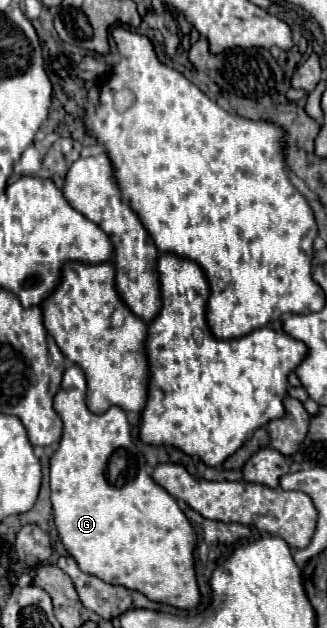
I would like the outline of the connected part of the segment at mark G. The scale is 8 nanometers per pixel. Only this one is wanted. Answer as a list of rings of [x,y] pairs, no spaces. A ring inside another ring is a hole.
[[[74,365],[64,371],[60,389],[54,395],[54,411],[60,415],[64,431],[58,449],[50,457],[50,501],[62,545],[84,573],[96,575],[104,583],[128,587],[146,595],[150,601],[194,609],[200,603],[200,591],[192,561],[196,543],[193,527],[176,501],[146,473],[144,457],[132,443],[126,413],[120,407],[110,407],[104,415],[96,415],[86,407],[84,399],[86,379],[82,369]]]

